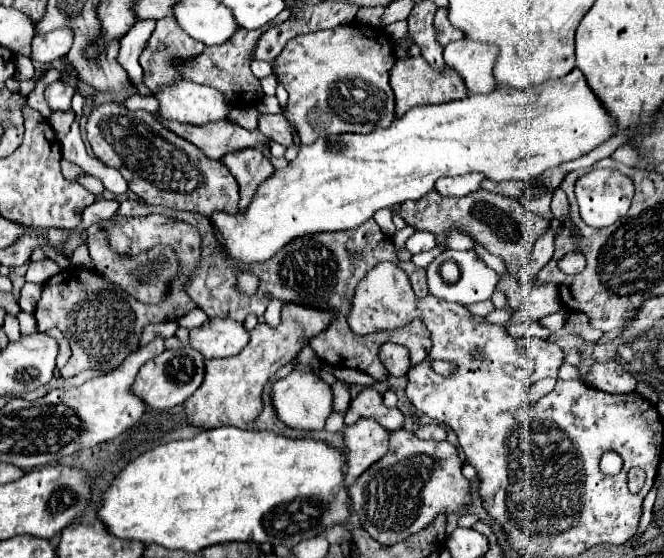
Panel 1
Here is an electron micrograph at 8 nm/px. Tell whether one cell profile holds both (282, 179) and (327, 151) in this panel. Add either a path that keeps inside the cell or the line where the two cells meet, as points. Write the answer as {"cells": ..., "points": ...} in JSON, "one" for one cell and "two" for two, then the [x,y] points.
{"cells":"one","points":[[317,163],[327,152]]}

